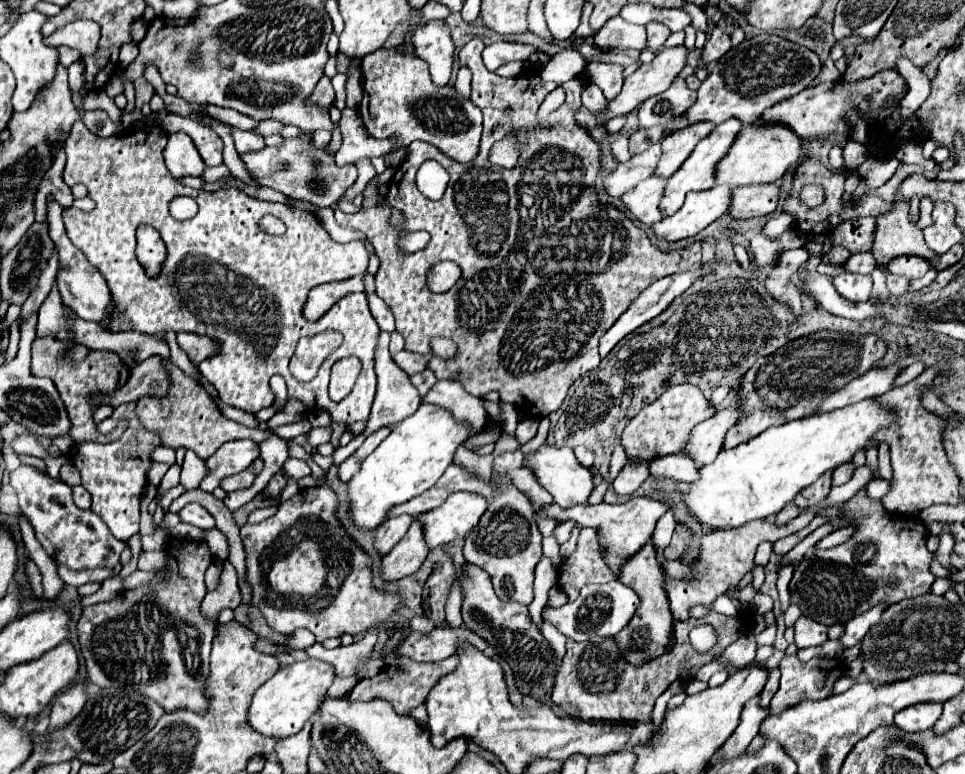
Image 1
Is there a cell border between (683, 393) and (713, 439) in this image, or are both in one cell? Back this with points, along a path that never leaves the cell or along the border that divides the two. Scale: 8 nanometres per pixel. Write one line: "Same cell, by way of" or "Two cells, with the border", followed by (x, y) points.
Two cells, with the border (682, 452), (684, 443), (688, 438), (688, 433), (691, 433), (691, 430), (697, 424), (716, 416), (721, 407)

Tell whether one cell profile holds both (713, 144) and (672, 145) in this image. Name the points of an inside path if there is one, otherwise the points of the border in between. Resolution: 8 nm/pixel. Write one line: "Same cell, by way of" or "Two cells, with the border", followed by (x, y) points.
Two cells, with the border (666, 179), (671, 177), (683, 165), (683, 162), (689, 158), (695, 146), (705, 136), (708, 136), (708, 133), (711, 133), (715, 125)

